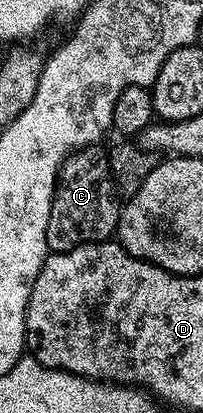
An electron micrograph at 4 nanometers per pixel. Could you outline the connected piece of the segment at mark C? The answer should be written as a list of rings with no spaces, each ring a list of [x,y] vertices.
[[[89,146],[64,159],[64,165],[56,176],[50,222],[46,226],[49,253],[69,252],[83,244],[99,244],[107,241],[111,232],[113,235],[117,231],[122,204],[112,181],[107,155],[100,150]]]

